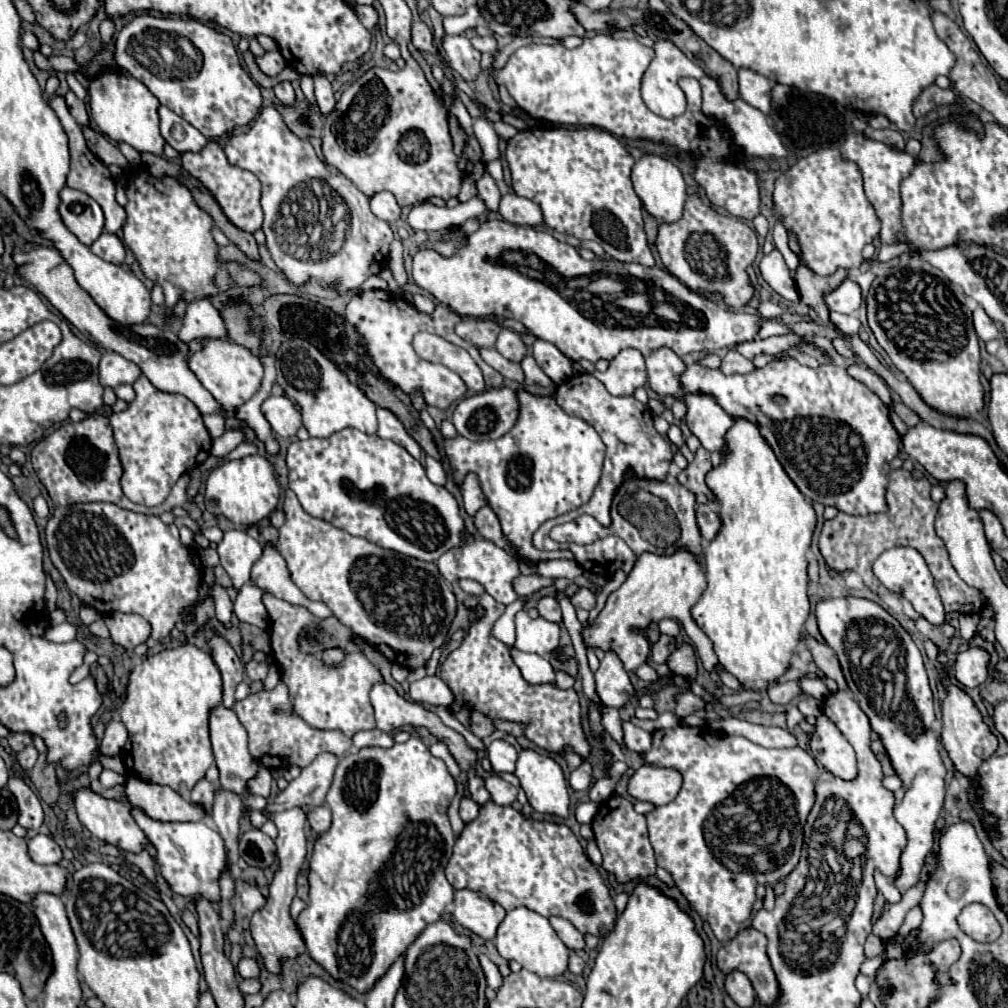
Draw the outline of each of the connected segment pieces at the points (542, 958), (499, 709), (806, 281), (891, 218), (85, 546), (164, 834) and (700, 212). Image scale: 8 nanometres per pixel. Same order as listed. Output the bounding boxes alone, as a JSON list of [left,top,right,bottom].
[[495,907,571,977],[439,593,593,791],[789,233,847,327],[841,133,917,245],[45,503,203,639],[131,807,227,905],[655,193,759,309]]

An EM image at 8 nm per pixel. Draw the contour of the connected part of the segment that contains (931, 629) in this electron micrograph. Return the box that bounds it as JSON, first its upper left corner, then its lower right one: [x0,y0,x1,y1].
[915,617,955,647]

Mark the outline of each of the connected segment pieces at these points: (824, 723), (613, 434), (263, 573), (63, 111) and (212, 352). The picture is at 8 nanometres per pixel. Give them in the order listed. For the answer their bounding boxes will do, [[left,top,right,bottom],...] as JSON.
[[811,715,857,781],[533,375,673,551],[251,545,331,619],[51,97,127,233],[189,339,263,413]]

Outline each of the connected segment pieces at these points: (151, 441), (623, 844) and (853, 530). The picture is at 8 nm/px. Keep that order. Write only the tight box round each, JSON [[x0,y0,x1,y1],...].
[[111,375,211,505],[591,795,657,885],[819,469,987,613]]

